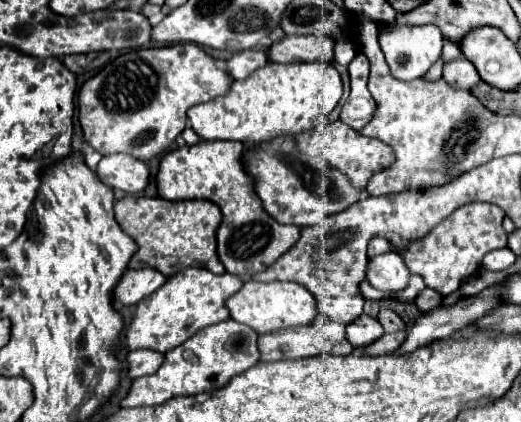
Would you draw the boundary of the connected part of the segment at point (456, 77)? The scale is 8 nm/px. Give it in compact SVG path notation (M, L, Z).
M463 56L443 66L443 78L445 78L445 82L449 82L449 86L457 86L459 90L471 90L483 82L477 76L475 66Z

